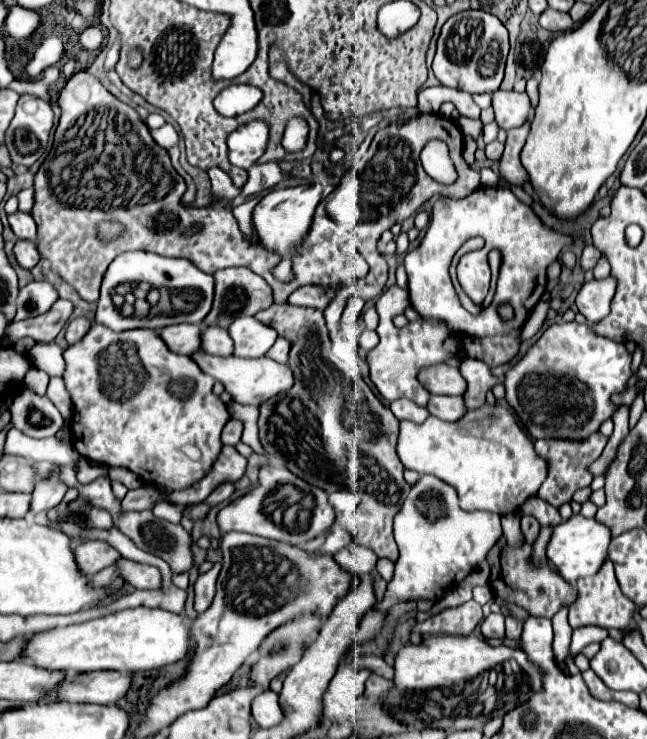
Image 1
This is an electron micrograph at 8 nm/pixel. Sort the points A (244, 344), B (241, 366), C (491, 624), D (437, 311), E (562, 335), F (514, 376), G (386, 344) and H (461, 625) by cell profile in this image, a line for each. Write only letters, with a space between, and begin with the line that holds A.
A
B
C
D
E F
G
H

